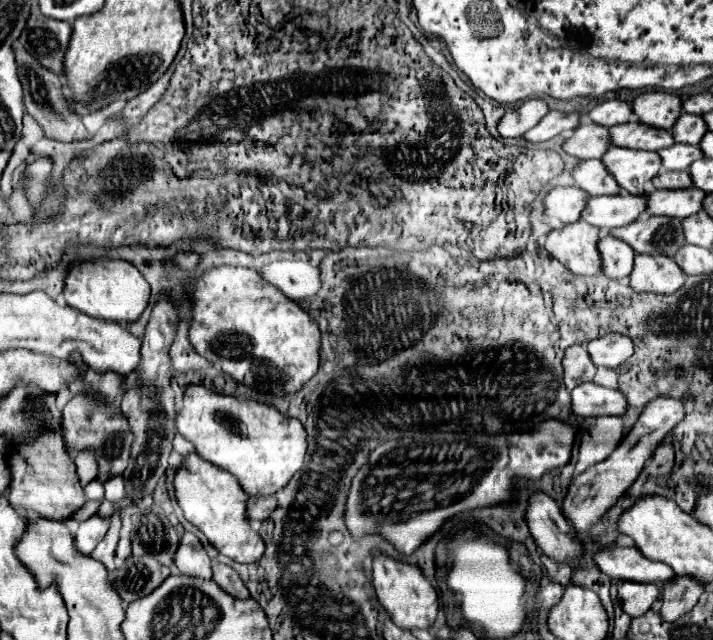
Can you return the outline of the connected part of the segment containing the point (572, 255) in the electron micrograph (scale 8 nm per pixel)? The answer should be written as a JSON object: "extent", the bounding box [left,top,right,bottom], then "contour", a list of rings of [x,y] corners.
{"extent":[544,220,600,276],"contour":[[[578,220],[574,224],[552,230],[546,238],[544,248],[574,274],[592,276],[600,272],[600,256],[596,252],[598,238],[598,228],[592,228],[592,224]]]}

